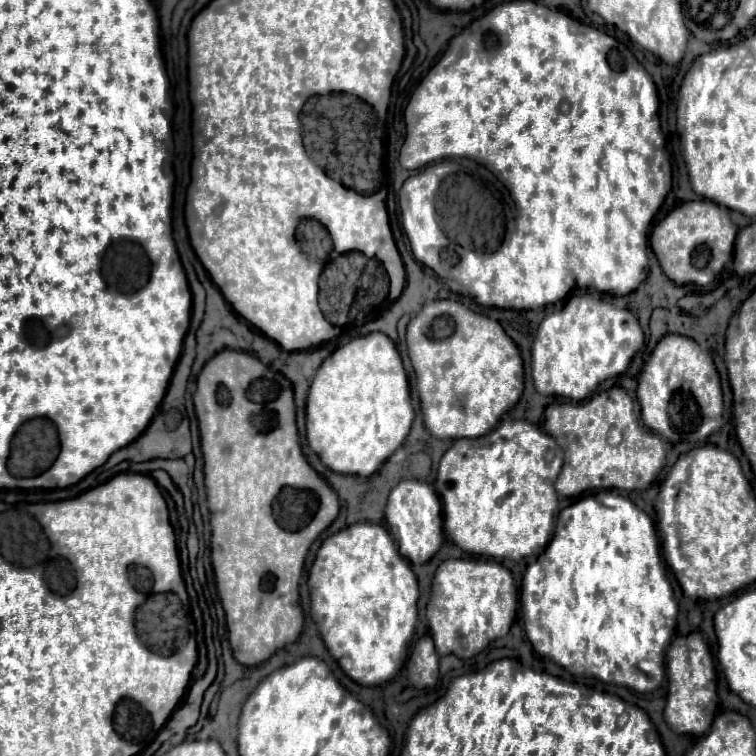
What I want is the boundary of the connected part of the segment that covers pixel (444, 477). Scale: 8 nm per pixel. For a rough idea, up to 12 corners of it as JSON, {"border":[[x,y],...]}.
{"border":[[504,418],[443,454],[445,532],[521,560],[554,533],[555,438]]}

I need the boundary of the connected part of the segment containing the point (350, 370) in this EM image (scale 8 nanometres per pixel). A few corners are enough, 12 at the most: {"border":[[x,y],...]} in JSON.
{"border":[[383,332],[317,370],[307,442],[335,472],[371,476],[413,406]]}

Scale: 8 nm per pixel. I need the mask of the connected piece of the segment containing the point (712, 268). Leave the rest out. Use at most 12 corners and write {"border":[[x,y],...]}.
{"border":[[683,202],[651,232],[675,284],[711,284],[737,226],[715,202]]}

